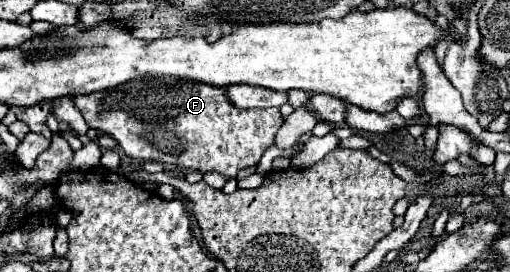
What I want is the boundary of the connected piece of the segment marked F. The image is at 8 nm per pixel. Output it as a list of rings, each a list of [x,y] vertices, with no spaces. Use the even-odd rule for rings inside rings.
[[[168,75],[132,79],[112,89],[104,89],[90,95],[78,95],[74,101],[86,123],[92,129],[112,135],[128,157],[180,165],[200,173],[218,171],[224,177],[236,177],[240,169],[258,165],[264,151],[274,143],[276,131],[284,123],[278,107],[238,109],[230,103],[230,99],[226,99],[226,87],[210,87],[206,83]]]

